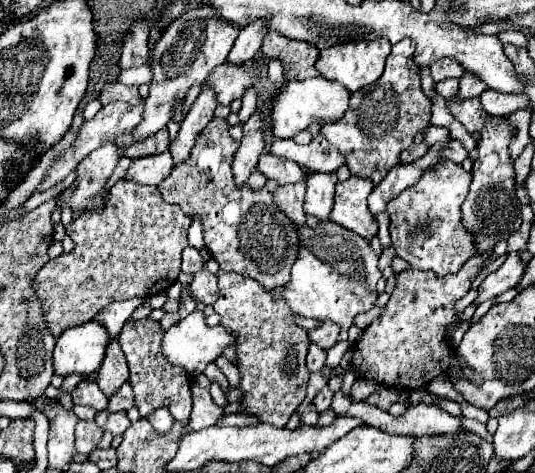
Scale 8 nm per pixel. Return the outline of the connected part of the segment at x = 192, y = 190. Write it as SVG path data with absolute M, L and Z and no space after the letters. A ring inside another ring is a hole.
M215 118L205 126L205 130L197 136L189 160L183 160L175 164L173 172L165 182L161 182L157 188L161 196L169 204L179 204L181 210L187 216L197 214L203 222L203 234L205 234L205 246L211 252L211 256L219 262L221 270L225 272L237 272L241 276L249 276L257 280L265 290L273 290L277 286L285 286L291 278L291 266L297 260L299 254L299 242L301 242L301 226L293 224L287 214L275 204L273 192L277 190L277 182L269 180L261 190L253 192L249 186L237 188L233 184L231 176L231 160L237 150L237 140L229 134L229 124L225 118Z

